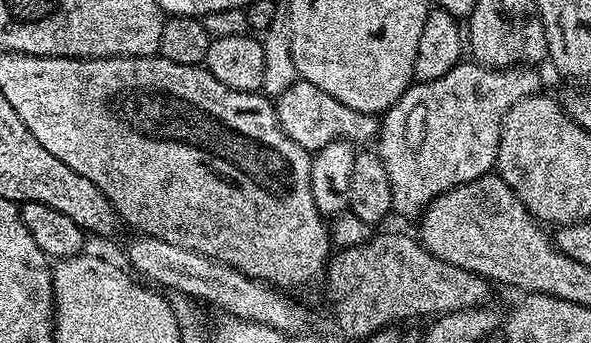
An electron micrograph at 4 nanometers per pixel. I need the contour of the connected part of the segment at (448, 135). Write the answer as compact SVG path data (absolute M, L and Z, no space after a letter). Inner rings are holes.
M469 61L458 62L457 66L452 68L446 75L440 76L434 81L422 81L414 83L406 89L405 94L390 109L385 110L379 121L379 132L375 138L375 152L380 157L383 167L387 167L387 179L391 179L391 203L393 204L393 213L401 217L420 218L425 212L426 207L432 203L440 193L446 193L463 183L471 183L475 179L484 177L496 166L497 152L499 151L499 135L501 134L501 121L507 115L507 111L519 99L527 99L538 92L541 85L541 77L537 74L536 68L528 65L513 65L509 69L487 69L483 65L478 65Z

